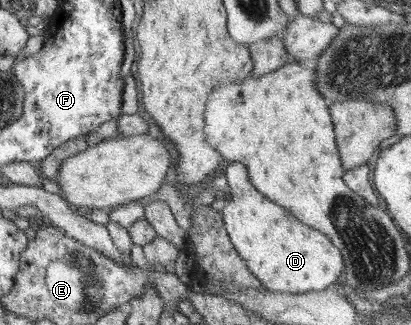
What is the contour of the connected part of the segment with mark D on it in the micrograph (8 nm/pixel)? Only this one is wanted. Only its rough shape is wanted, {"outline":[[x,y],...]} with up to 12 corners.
{"outline":[[223,168],[222,211],[237,253],[264,289],[301,294],[340,281],[327,234]]}

